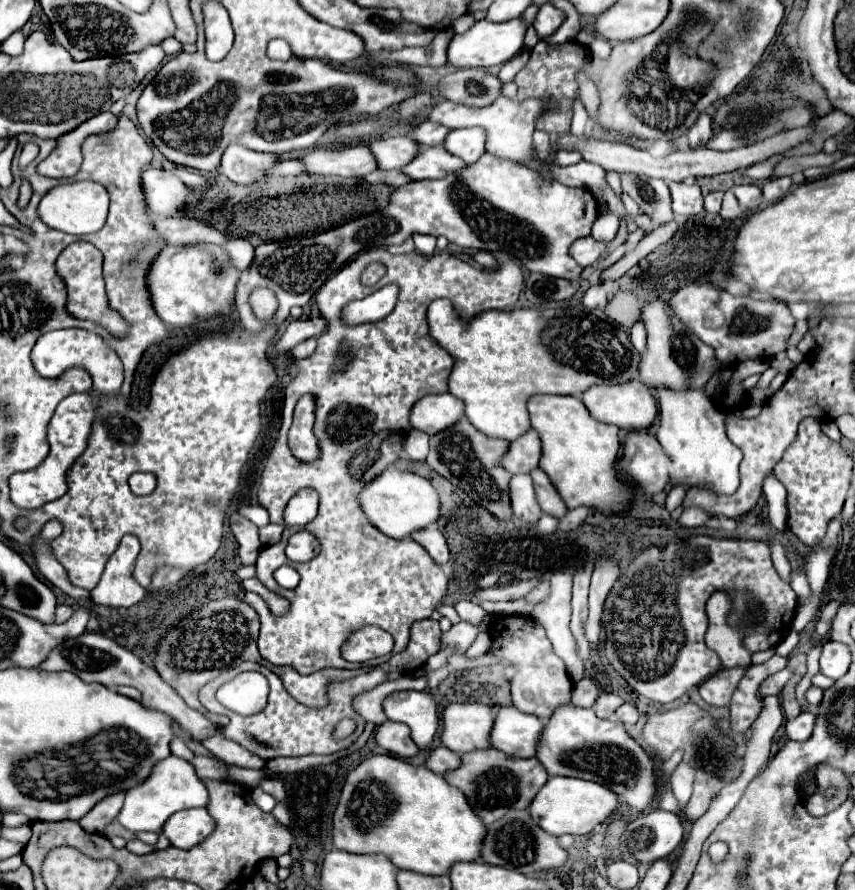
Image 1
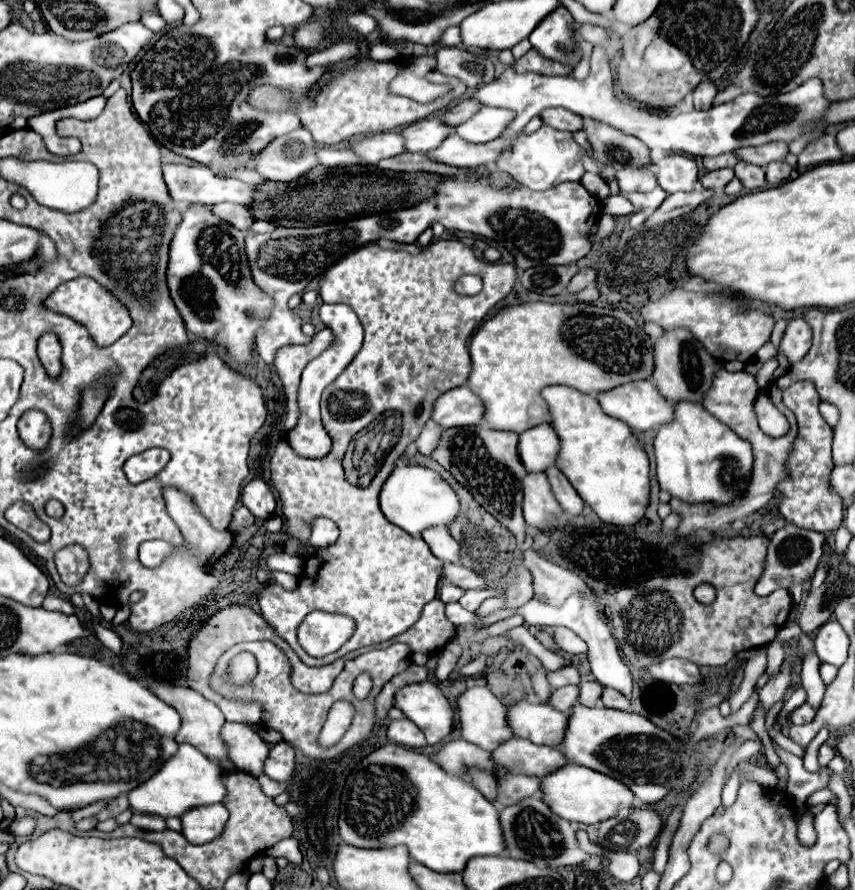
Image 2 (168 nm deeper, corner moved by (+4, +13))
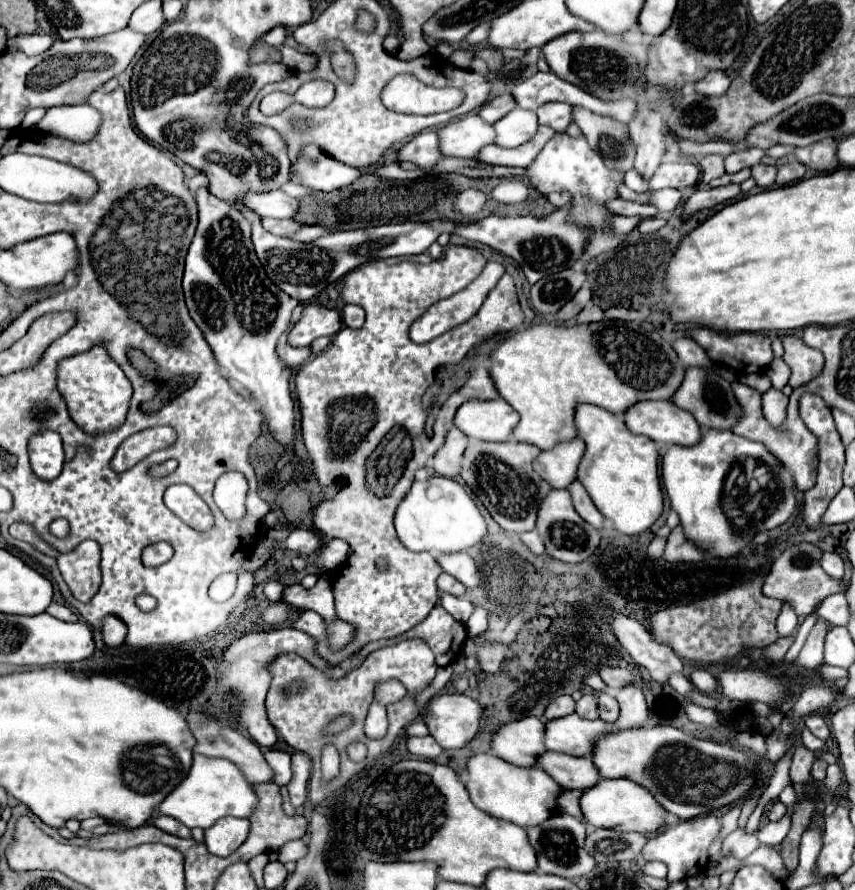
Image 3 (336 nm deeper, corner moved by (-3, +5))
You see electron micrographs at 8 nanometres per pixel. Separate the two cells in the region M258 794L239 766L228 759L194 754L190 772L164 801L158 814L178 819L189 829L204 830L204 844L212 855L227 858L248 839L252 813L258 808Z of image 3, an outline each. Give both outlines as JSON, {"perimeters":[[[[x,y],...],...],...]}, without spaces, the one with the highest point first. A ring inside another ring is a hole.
{"perimeters":[[[[194,754],[187,777],[158,805],[157,813],[178,819],[191,830],[209,830],[218,819],[228,816],[250,818],[258,808],[258,802],[252,782],[246,779],[246,774],[242,773],[239,766],[228,759]]],[[[225,817],[204,830],[204,844],[212,855],[227,858],[248,839],[250,818]]]]}

